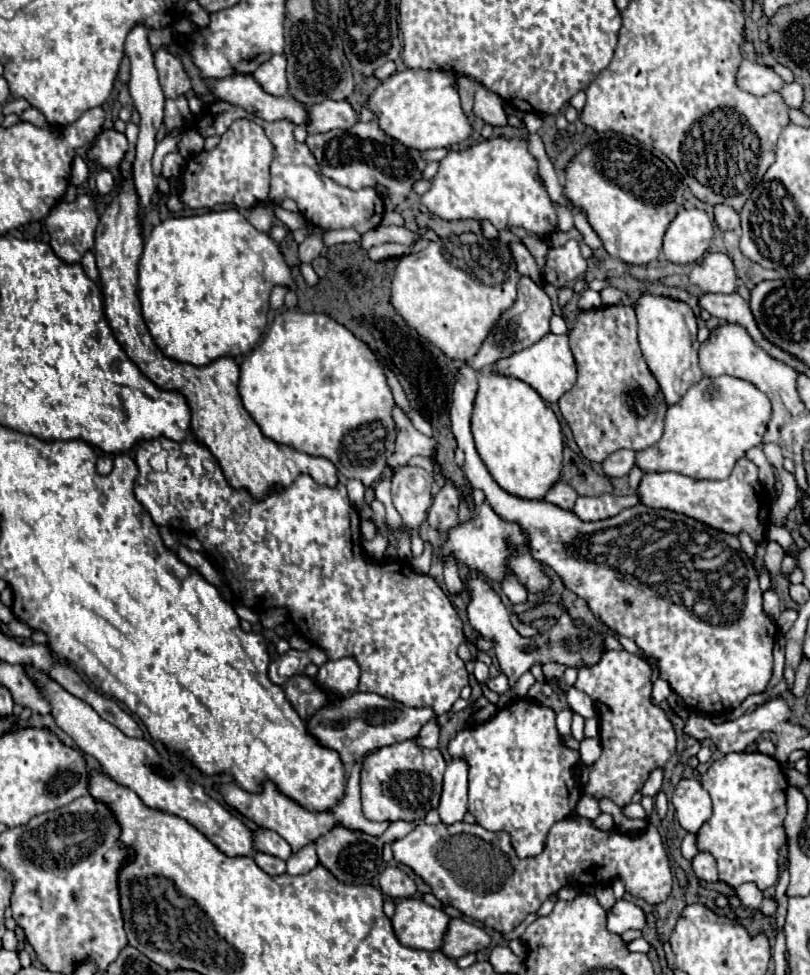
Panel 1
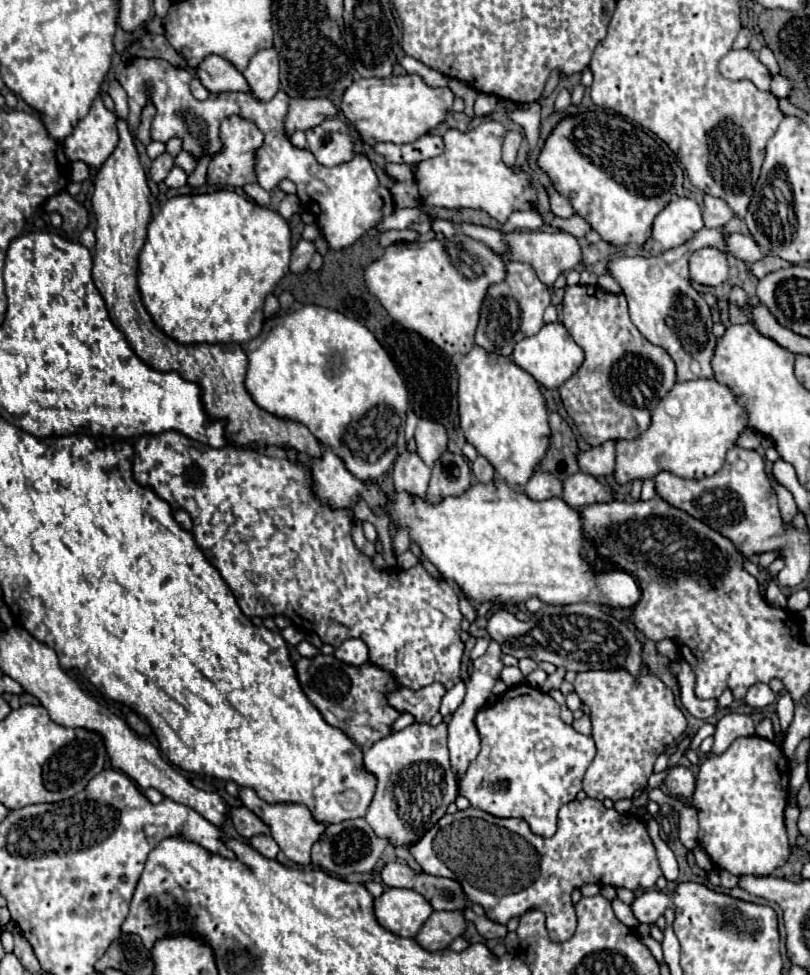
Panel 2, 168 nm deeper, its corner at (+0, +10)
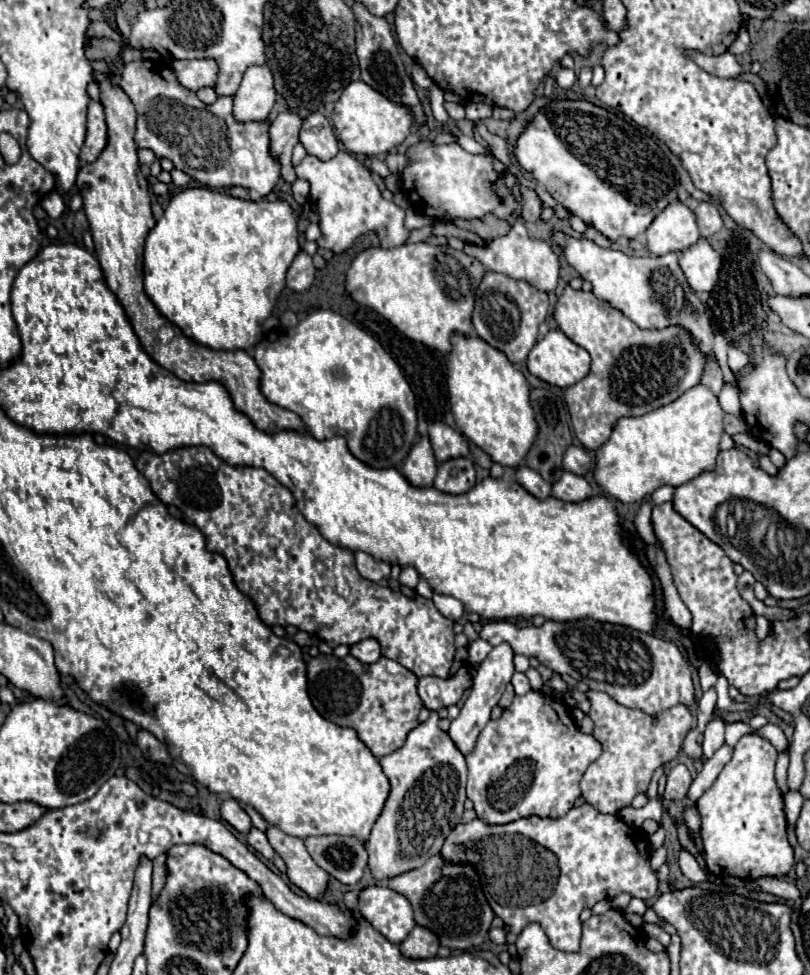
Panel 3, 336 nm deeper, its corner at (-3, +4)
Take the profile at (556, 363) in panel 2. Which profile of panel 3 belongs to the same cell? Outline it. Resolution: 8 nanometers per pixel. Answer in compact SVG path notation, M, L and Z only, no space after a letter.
M550 330L528 354L528 370L558 388L580 382L590 370L590 354L566 334Z

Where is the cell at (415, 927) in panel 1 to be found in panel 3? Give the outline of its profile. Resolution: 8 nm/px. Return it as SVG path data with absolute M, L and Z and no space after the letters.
M368 886L360 890L358 912L392 944L400 944L416 926L410 902L384 886Z

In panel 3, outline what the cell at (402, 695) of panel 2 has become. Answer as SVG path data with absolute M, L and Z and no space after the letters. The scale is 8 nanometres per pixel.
M462 666L454 674L450 674L448 680L440 680L438 676L420 678L418 694L426 708L438 710L442 706L456 704L468 688L472 688L472 674L468 666Z

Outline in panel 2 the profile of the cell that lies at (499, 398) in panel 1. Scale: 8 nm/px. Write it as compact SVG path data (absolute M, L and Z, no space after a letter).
M473 346L473 350L459 358L459 418L461 428L465 432L467 442L471 442L481 456L485 456L495 468L497 476L509 482L511 486L525 486L529 478L535 474L545 450L549 450L549 412L545 406L545 398L537 380L519 368L513 360L487 352L481 346Z

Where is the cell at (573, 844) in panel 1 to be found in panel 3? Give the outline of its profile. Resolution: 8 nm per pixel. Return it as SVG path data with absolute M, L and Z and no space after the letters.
M584 804L580 808L572 808L562 818L530 816L504 826L490 826L476 818L468 824L458 824L446 838L440 854L444 860L452 860L456 864L472 864L484 874L488 892L494 896L490 906L514 934L520 934L528 924L536 922L544 928L554 948L576 952L580 946L580 912L584 908L592 908L596 902L606 898L612 900L622 892L642 900L656 894L658 876L650 868L648 850L648 836L644 836L644 832L628 826L620 816L602 814L590 804Z

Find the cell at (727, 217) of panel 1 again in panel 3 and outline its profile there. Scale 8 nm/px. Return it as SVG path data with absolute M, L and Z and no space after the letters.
M700 202L698 204L698 208L694 210L694 214L696 214L696 220L698 220L698 228L700 228L700 234L704 236L704 238L712 238L716 232L720 232L722 230L722 218L720 218L720 214L718 214L718 210L716 210L716 206L714 204L710 204L710 202Z

